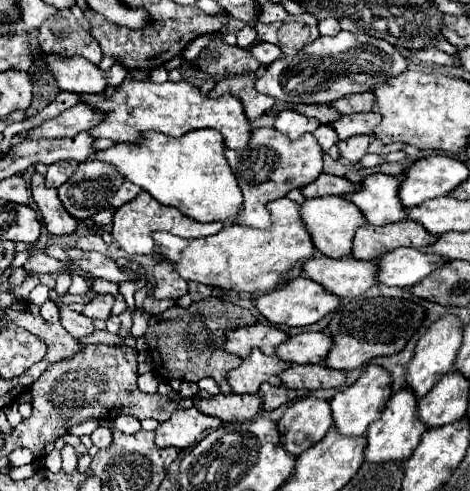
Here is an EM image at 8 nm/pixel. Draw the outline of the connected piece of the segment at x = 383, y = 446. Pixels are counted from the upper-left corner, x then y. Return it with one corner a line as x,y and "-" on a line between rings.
401,389
387,401
381,419
369,425
367,447
363,457
367,463
403,463
417,447
423,431
425,431
425,425
419,421
419,415
417,415
417,399
409,389

